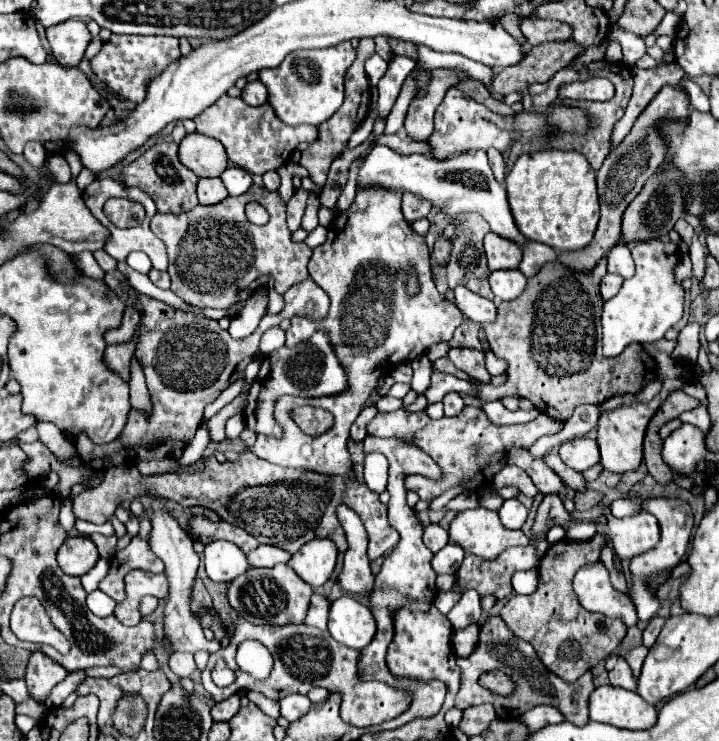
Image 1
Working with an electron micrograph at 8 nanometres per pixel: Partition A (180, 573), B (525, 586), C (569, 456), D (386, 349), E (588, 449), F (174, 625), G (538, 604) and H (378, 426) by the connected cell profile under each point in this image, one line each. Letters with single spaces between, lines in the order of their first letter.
A F
B
C E
D
G
H

